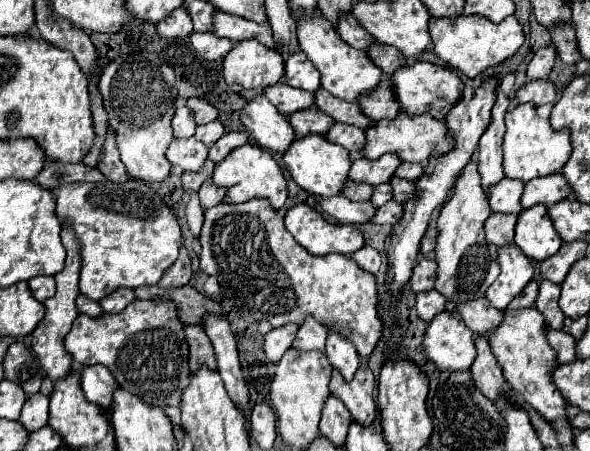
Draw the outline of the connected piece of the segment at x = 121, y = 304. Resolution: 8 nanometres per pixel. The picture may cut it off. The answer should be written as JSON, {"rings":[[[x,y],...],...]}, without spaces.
{"rings":[[[125,288],[125,290],[115,290],[113,294],[109,294],[109,298],[103,298],[99,304],[103,312],[115,314],[115,312],[123,312],[133,300],[135,300],[135,292]]]}

